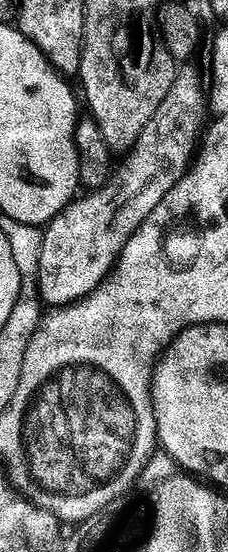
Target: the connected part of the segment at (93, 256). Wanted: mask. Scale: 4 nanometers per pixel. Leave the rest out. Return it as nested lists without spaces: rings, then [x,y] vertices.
[[[182,63],[178,67],[171,90],[144,125],[118,172],[116,169],[115,180],[85,196],[74,197],[46,223],[38,272],[42,303],[56,308],[94,290],[112,270],[135,228],[189,169],[209,114],[208,93],[194,64]]]

